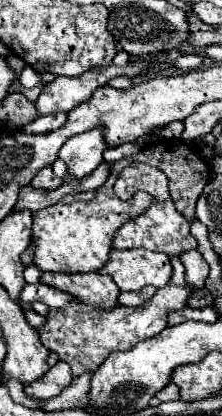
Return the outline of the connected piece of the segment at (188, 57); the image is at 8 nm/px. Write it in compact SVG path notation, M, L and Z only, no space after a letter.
M185 54L185 56L179 56L173 64L175 64L179 70L189 72L189 70L199 68L199 66L203 64L203 56L199 56L199 54Z

